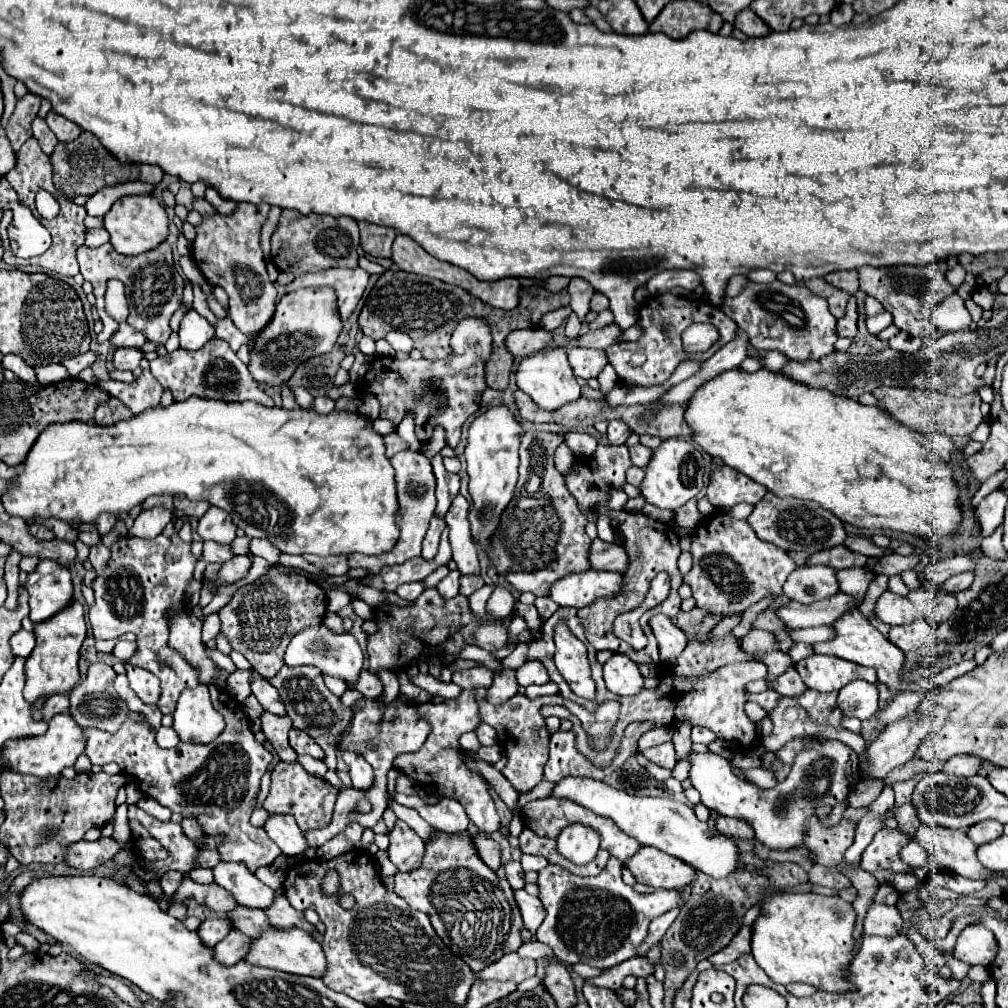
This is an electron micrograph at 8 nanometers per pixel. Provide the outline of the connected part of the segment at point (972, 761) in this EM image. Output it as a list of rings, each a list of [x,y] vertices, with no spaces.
[[[971,754],[955,756],[945,764],[945,772],[955,776],[973,776],[979,772],[979,762],[981,762],[979,756],[971,756]]]

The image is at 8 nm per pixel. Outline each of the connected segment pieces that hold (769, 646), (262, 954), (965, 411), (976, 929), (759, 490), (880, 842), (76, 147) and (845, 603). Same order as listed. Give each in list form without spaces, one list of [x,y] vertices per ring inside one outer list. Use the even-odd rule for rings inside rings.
[[[749,628],[749,632],[743,638],[739,638],[739,646],[743,652],[753,654],[761,662],[767,664],[767,668],[769,668],[767,682],[769,684],[773,684],[773,680],[779,678],[779,674],[783,674],[787,670],[787,666],[793,666],[793,660],[789,658],[789,654],[785,654],[777,648],[775,634],[767,634],[767,630]]]
[[[271,926],[271,930],[265,930],[259,938],[253,938],[251,950],[243,960],[255,966],[265,966],[265,968],[273,968],[289,974],[301,974],[301,976],[317,976],[317,978],[325,974],[325,966],[327,966],[321,944],[311,934],[293,926],[291,930],[277,930],[275,926]]]
[[[879,386],[877,390],[873,390],[873,396],[901,424],[909,426],[911,430],[925,432],[925,434],[927,432],[939,432],[939,434],[947,434],[947,436],[967,436],[983,420],[983,414],[979,410],[979,406],[981,406],[979,394],[967,394],[967,396],[955,398],[955,396],[931,392],[931,390],[927,392],[927,390],[917,390],[917,388],[887,388],[887,386]]]
[[[979,924],[965,926],[953,948],[953,956],[967,964],[989,966],[995,954],[997,954],[997,942],[995,942],[993,932]]]
[[[715,466],[707,484],[707,498],[715,508],[731,508],[741,502],[757,504],[765,492],[765,486],[727,466]]]
[[[881,828],[873,842],[863,853],[861,868],[867,872],[879,872],[879,870],[891,870],[891,872],[915,872],[913,866],[905,864],[899,856],[901,848],[911,842],[911,836],[901,832],[899,828]]]
[[[83,130],[75,142],[59,142],[51,154],[53,164],[53,182],[57,192],[73,200],[79,194],[95,194],[103,186],[115,186],[129,180],[139,180],[139,164],[119,162],[95,134]]]
[[[837,592],[829,600],[821,600],[807,606],[799,602],[789,602],[785,606],[779,606],[777,614],[779,614],[779,620],[783,620],[785,626],[789,628],[809,628],[809,626],[831,624],[849,608],[855,608],[853,598],[843,592]]]

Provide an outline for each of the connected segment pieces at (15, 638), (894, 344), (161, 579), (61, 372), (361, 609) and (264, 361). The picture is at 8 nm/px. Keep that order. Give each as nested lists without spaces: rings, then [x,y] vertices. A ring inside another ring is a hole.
[[[19,630],[19,632],[15,632],[15,634],[11,636],[9,646],[11,646],[11,650],[13,650],[15,656],[23,656],[23,658],[27,658],[27,656],[31,654],[33,646],[35,646],[35,636],[33,636],[33,632]]]
[[[899,332],[895,338],[889,340],[889,346],[899,352],[917,352],[921,348],[921,338],[911,336],[907,332]]]
[[[169,522],[153,540],[127,536],[115,542],[111,546],[109,570],[93,582],[95,606],[89,608],[93,636],[99,640],[115,638],[123,632],[133,632],[137,636],[137,650],[127,662],[153,672],[161,680],[161,698],[157,706],[163,714],[173,714],[179,694],[199,684],[199,670],[183,662],[183,658],[167,646],[167,606],[185,608],[185,590],[193,580],[195,564],[197,560],[191,554],[191,544],[185,544],[177,536],[173,522]]]
[[[61,364],[35,366],[35,372],[37,372],[37,378],[39,378],[39,384],[43,384],[43,386],[55,384],[55,382],[59,382],[59,380],[69,378],[69,372],[67,372],[65,366],[61,366]]]
[[[352,599],[351,605],[354,609],[354,612],[359,615],[363,620],[369,621],[373,619],[373,608],[371,608],[366,602],[362,599]]]
[[[301,288],[285,294],[271,318],[271,322],[249,340],[249,372],[255,382],[269,388],[281,388],[293,376],[295,368],[319,354],[327,354],[341,332],[343,324],[335,310],[335,292],[329,288]]]

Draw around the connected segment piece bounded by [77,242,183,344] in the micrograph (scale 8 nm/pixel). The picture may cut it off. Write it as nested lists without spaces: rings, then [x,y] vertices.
[[[103,244],[99,248],[89,248],[89,246],[79,246],[77,250],[77,260],[81,274],[87,282],[93,284],[93,294],[97,298],[97,314],[103,322],[103,332],[97,336],[97,342],[105,342],[111,338],[111,334],[117,330],[117,322],[107,316],[105,306],[103,306],[103,294],[105,294],[105,284],[111,278],[117,278],[125,284],[127,290],[127,302],[129,302],[129,326],[139,330],[149,342],[161,342],[165,344],[169,338],[169,320],[173,312],[181,306],[183,300],[183,278],[175,270],[173,258],[171,258],[171,248],[169,244],[161,244],[155,250],[143,252],[139,256],[121,256],[115,252],[111,244]]]

